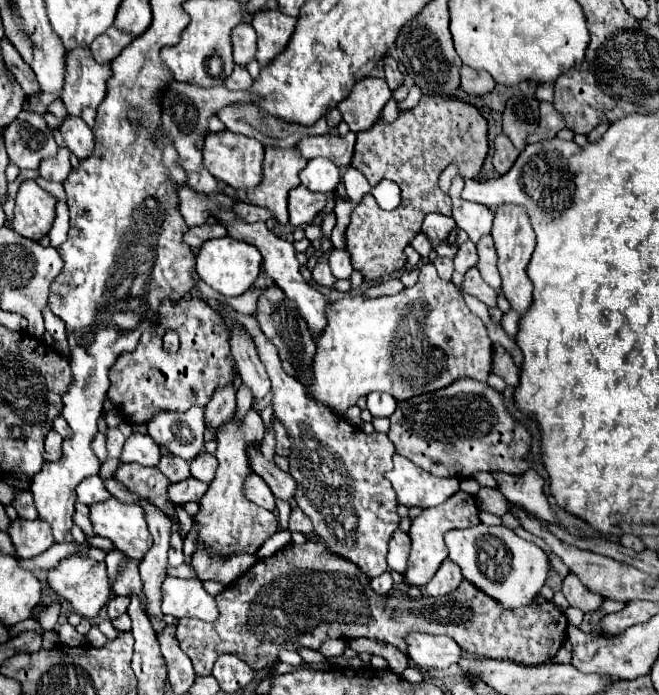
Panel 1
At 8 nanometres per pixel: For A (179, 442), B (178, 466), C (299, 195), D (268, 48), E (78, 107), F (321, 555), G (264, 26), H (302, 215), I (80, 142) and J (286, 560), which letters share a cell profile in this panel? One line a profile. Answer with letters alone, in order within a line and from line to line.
A
B
C H
D G
E
F J
I

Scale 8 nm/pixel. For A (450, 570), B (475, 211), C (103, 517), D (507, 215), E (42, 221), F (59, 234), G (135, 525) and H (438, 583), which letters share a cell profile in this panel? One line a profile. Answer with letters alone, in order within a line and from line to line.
A H
B
C G
D
E
F

